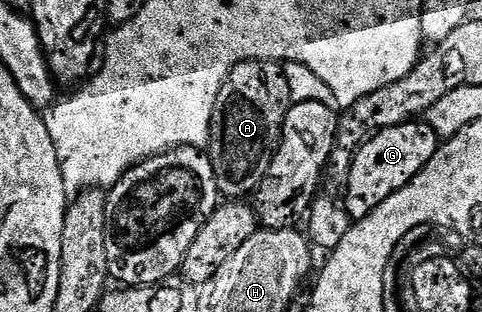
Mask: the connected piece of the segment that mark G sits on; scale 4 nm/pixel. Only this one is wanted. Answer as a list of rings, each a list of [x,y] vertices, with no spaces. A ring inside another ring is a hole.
[[[425,119],[405,121],[402,125],[380,129],[353,154],[353,162],[349,165],[349,179],[343,186],[346,213],[354,222],[371,215],[371,211],[375,211],[375,207],[379,207],[383,199],[395,195],[395,191],[411,183],[411,179],[415,179],[415,175],[419,175],[419,171],[427,167],[438,148],[438,135]]]

